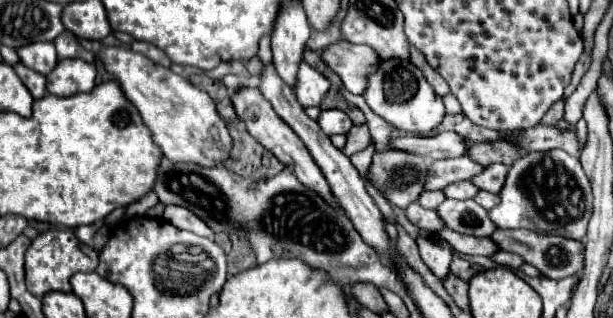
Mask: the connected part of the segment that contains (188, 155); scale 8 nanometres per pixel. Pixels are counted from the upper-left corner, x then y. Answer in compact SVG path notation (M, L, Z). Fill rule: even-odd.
M105 47L105 49L99 51L97 57L105 63L105 69L119 81L125 97L129 97L129 101L133 101L133 105L137 105L145 125L149 125L149 129L153 133L153 141L161 147L163 155L169 161L173 161L173 163L195 163L199 167L215 167L231 155L233 139L229 135L227 123L221 119L221 115L215 109L215 103L207 97L207 93L193 87L193 83L189 79L183 79L181 75L173 73L171 69L153 63L145 55L133 53L131 49L123 49L123 47Z

